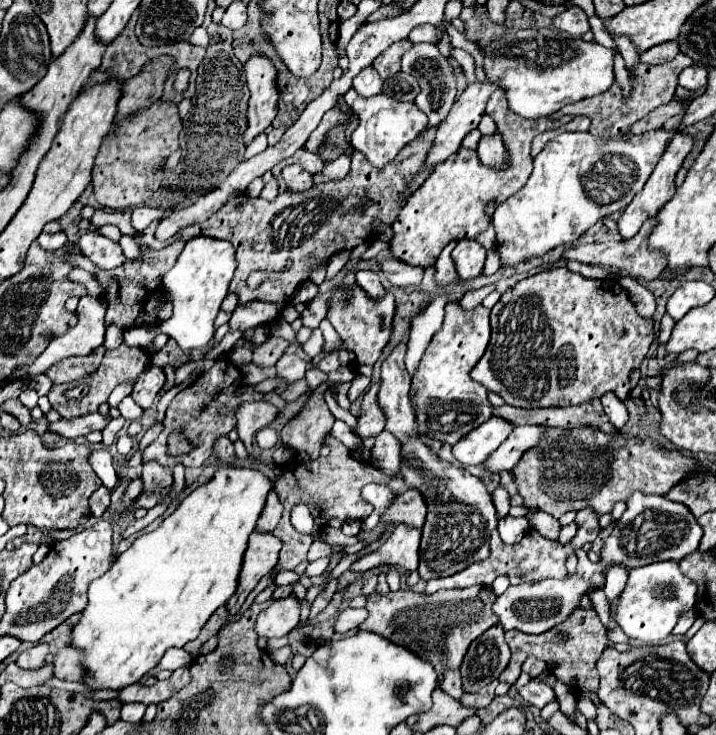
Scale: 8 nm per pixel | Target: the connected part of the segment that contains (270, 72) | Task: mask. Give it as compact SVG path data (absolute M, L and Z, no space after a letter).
M251 55L247 59L245 75L247 75L247 87L251 91L249 99L249 127L245 131L245 143L251 143L255 135L263 133L265 127L271 125L271 121L277 115L277 103L279 103L279 87L277 87L277 69L273 61L265 55Z

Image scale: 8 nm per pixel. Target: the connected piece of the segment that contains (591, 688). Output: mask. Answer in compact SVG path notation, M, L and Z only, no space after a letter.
M575 609L575 613L571 613L571 619L563 621L563 625L555 625L555 629L549 629L547 633L541 633L541 635L507 631L507 643L513 651L513 657L511 657L507 669L501 673L499 681L509 683L509 685L515 683L519 677L519 667L523 665L525 657L533 655L533 657L543 659L549 665L549 671L557 677L557 681L565 683L571 689L577 689L579 697L591 697L597 693L599 673L595 669L595 663L597 663L599 655L603 653L603 649L609 645L609 637L607 637L607 629L603 627L603 623L599 621L599 617L593 609L589 609L589 611Z

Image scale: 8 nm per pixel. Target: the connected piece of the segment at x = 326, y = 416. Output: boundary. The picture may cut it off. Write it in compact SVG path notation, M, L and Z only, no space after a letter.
M321 383L317 389L309 393L307 405L283 427L281 441L293 447L295 451L307 451L313 459L317 459L323 437L333 427L333 415L325 403L325 391L329 383Z

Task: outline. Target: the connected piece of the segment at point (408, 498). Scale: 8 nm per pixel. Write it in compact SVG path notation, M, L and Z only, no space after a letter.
M409 489L409 491L401 493L395 499L395 503L381 515L381 523L371 533L365 533L361 537L365 543L373 543L375 539L379 539L383 535L389 521L405 523L405 525L413 525L413 527L423 527L425 517L427 517L427 503L423 501L423 495L417 489Z

